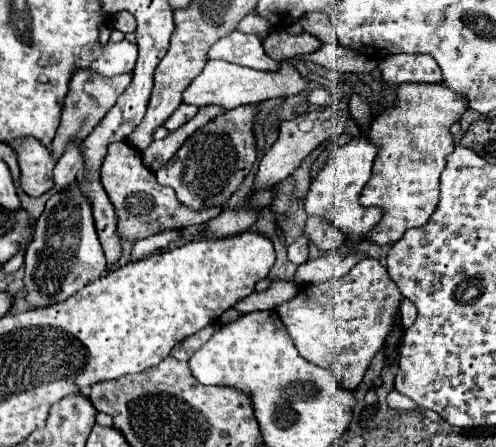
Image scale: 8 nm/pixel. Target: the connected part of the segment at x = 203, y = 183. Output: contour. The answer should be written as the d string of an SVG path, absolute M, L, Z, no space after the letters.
M236 107L224 111L208 125L190 135L178 153L156 171L156 179L176 191L176 197L190 209L204 209L210 205L220 207L238 189L256 161L256 143L252 135L256 107Z

